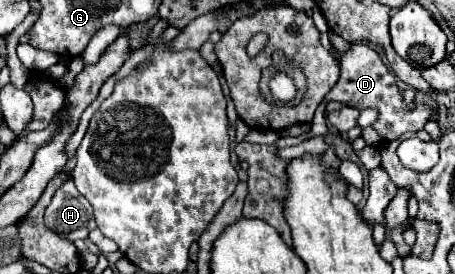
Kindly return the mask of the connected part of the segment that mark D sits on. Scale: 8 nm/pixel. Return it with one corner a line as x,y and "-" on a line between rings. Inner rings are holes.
353,44
351,50
347,54
339,54
341,56
341,78
339,82
333,86
331,94
327,100
337,100
355,108
377,108
379,110
379,120
373,124
373,128
387,140
397,140
399,136
407,134
407,132
419,132
423,130
425,122
429,120
429,116
433,114
431,106
413,106
407,108
399,90
397,90
397,76
391,68
385,66
385,62
381,60
381,56
365,46
365,44

